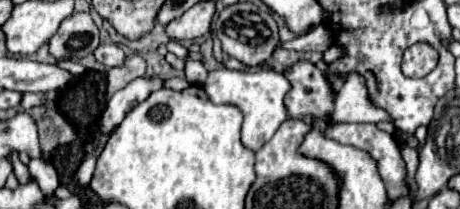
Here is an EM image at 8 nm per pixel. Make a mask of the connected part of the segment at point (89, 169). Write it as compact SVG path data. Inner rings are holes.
M98 151L94 153L94 155L86 155L84 157L84 161L78 165L78 169L76 169L76 173L74 173L74 181L80 185L80 187L86 187L88 183L90 183L90 179L92 179L92 173L94 173L94 161L96 161L96 155L98 155Z

